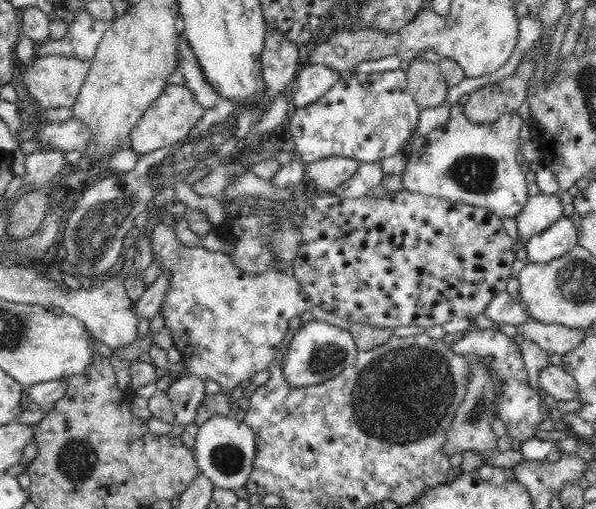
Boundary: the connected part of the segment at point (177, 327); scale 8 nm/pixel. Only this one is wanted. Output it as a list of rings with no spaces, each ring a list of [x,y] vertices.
[[[159,224],[151,237],[154,238],[154,259],[161,260],[160,269],[172,271],[172,284],[160,311],[165,327],[172,334],[173,345],[182,355],[181,361],[188,376],[217,381],[223,392],[229,393],[241,382],[251,381],[256,373],[268,370],[287,339],[289,319],[302,316],[313,306],[311,298],[294,276],[275,268],[263,273],[247,273],[235,265],[228,254],[180,244],[171,225]]]

